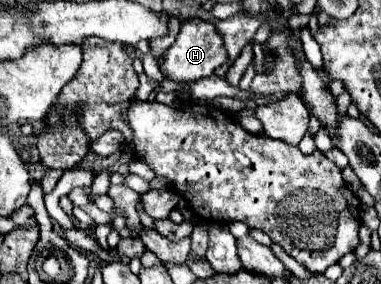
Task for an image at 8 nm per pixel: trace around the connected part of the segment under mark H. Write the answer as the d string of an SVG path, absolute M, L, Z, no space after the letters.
M190 16L190 18L186 18L186 22L182 22L182 28L180 28L180 34L176 36L176 42L166 50L160 70L170 80L194 82L194 80L200 80L204 76L212 76L214 70L226 62L228 62L228 52L224 48L224 38L218 32L218 28L210 20Z

